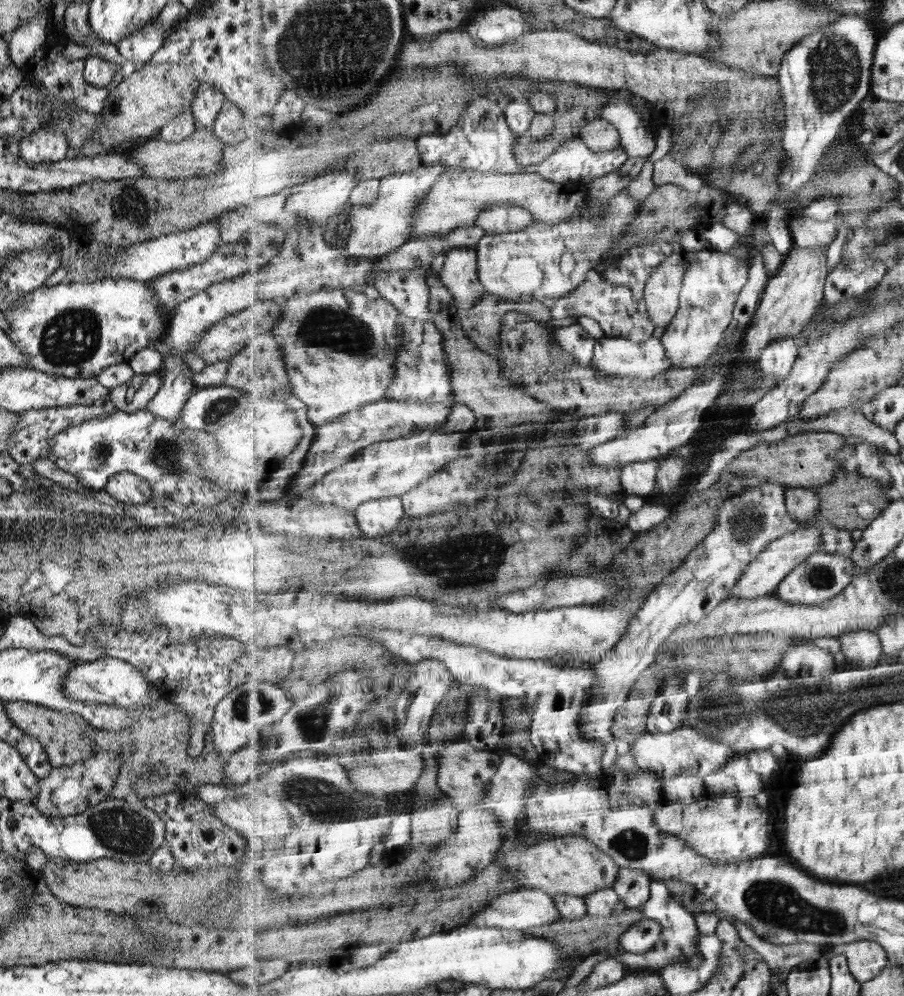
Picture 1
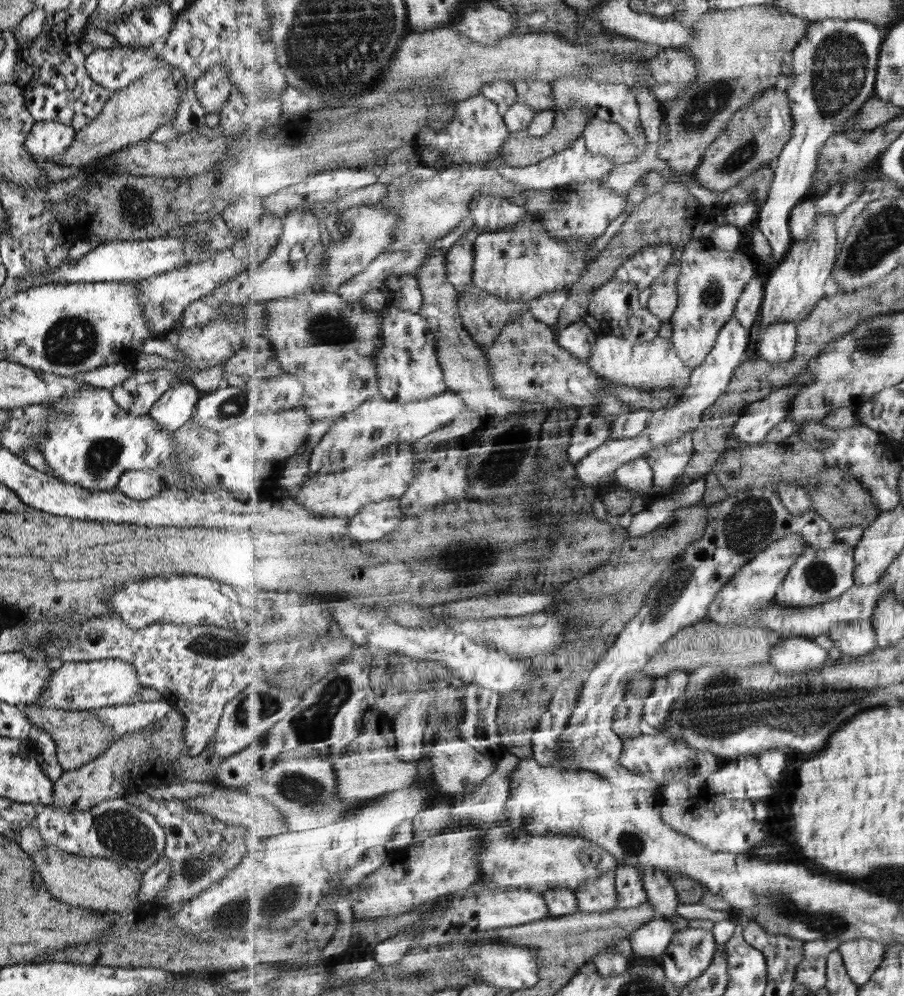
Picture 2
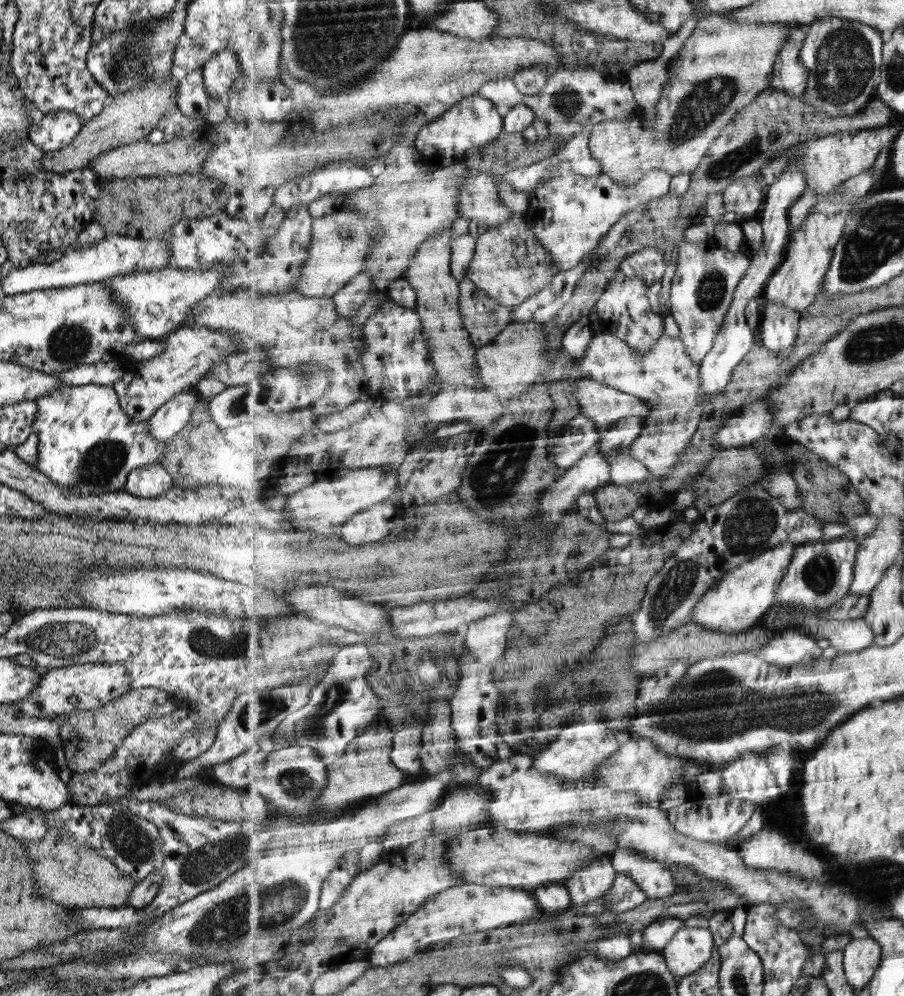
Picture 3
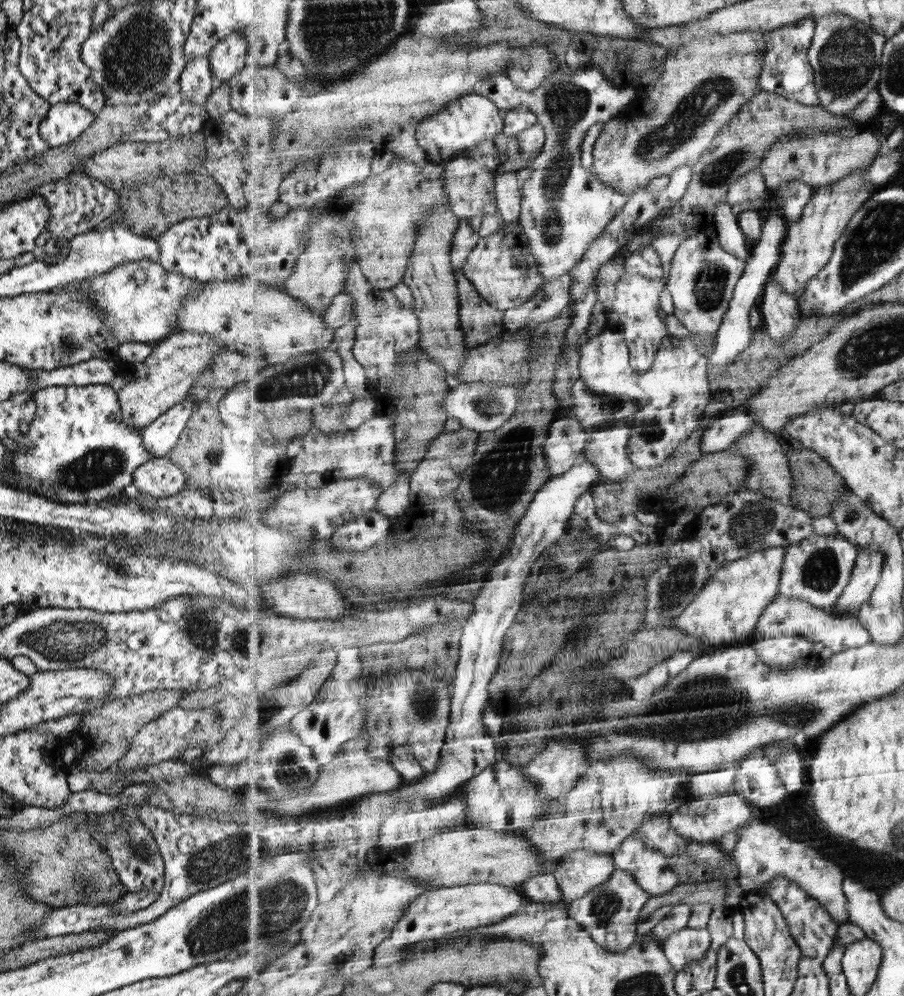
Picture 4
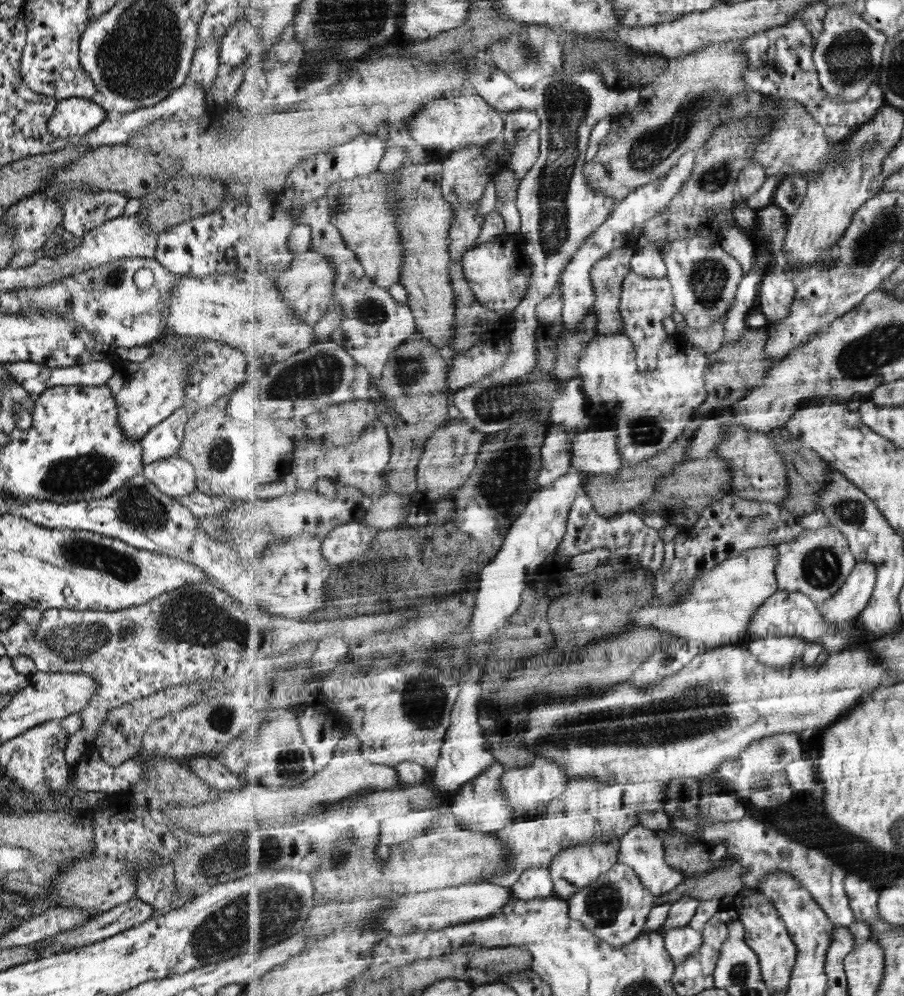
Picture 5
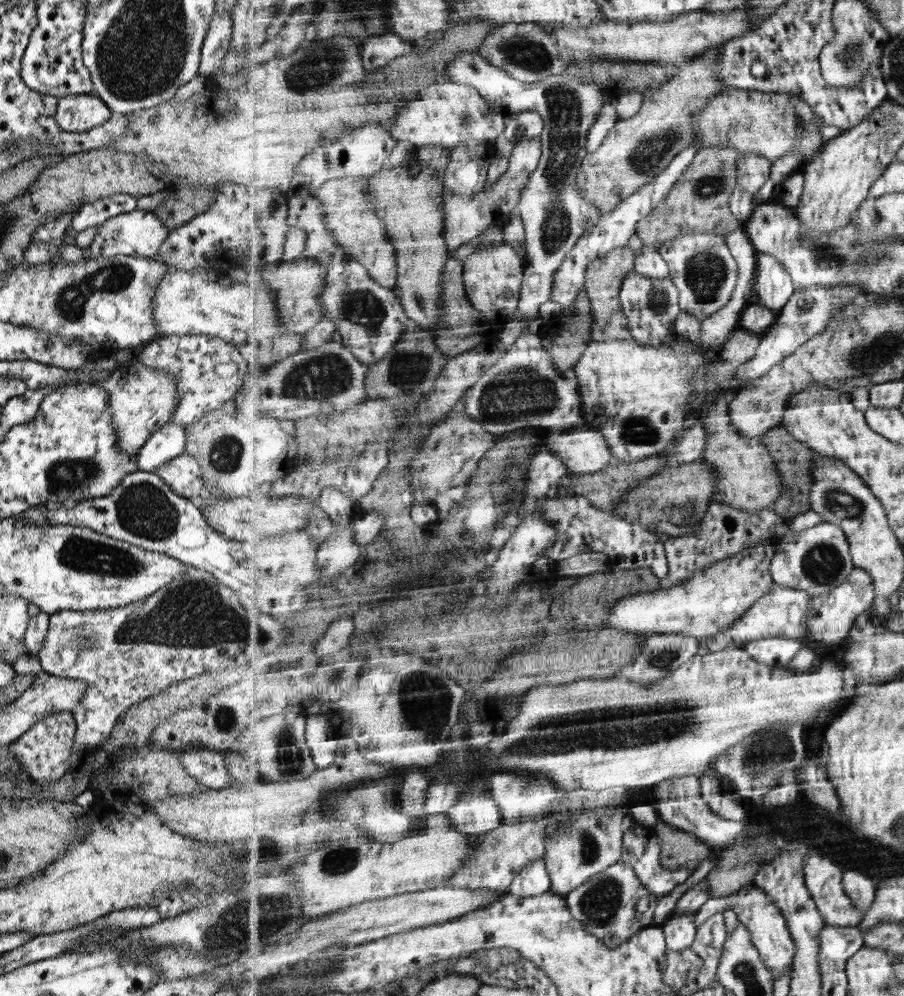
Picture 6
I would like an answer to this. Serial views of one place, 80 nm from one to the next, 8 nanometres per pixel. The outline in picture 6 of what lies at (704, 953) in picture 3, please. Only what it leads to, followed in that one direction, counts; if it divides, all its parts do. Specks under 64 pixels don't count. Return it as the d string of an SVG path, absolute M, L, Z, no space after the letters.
M676 915L671 917L662 928L666 934L668 950L687 950L694 942L698 933L696 916Z

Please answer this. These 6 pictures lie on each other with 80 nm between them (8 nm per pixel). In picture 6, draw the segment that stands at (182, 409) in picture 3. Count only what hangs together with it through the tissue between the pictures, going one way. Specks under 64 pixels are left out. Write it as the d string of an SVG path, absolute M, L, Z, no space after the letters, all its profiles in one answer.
M167 421L161 429L155 430L136 454L137 470L151 473L160 464L183 453L185 441L181 427Z

